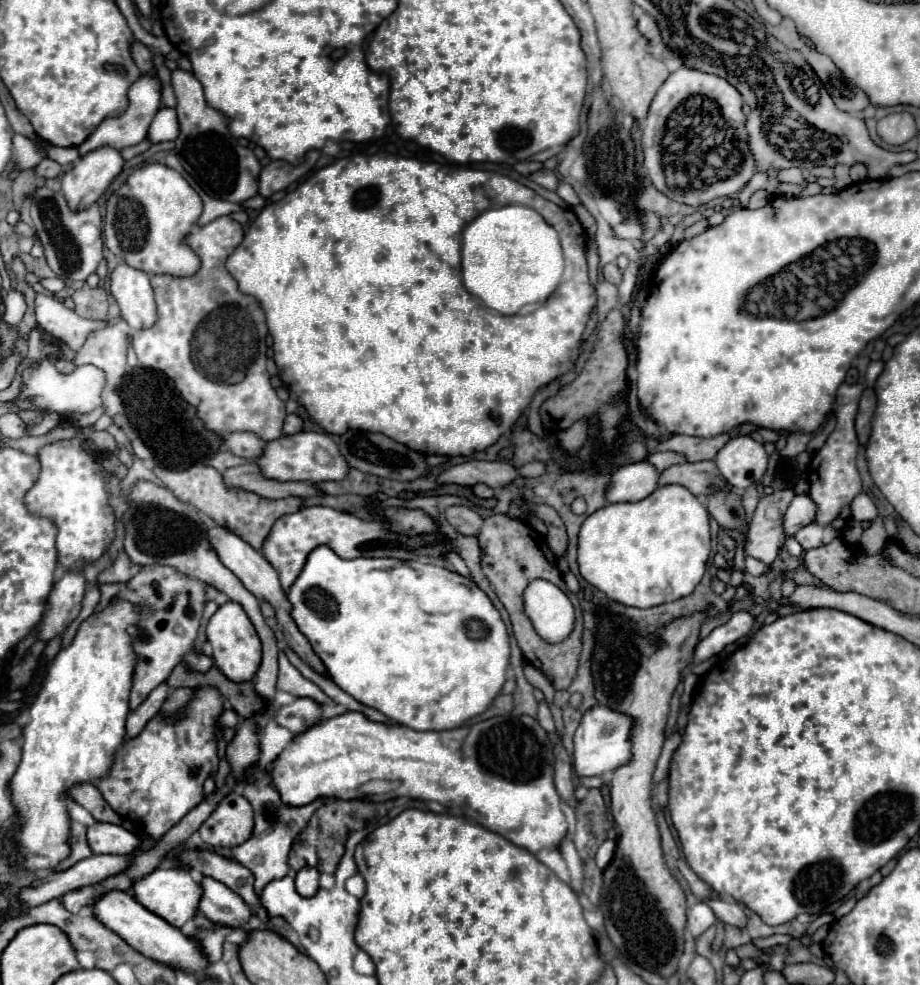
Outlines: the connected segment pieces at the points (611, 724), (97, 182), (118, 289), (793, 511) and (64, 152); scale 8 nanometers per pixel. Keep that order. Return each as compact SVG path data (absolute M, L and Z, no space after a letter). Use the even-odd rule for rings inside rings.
M596 706L588 710L574 736L574 770L578 776L600 776L602 772L612 772L616 766L630 762L630 730L632 720L620 712L606 706Z
M102 146L82 156L62 176L62 192L70 210L82 210L94 204L122 170L122 166L124 158L120 150L110 146Z
M118 264L110 274L110 292L120 306L122 318L134 328L148 328L156 322L156 304L150 276L128 264Z
M794 496L794 500L790 502L786 514L784 514L784 524L782 530L786 536L794 536L800 528L808 526L810 522L814 522L814 512L816 506L810 500L810 496Z
M48 146L48 158L56 160L58 164L72 164L80 158L78 148L60 148L60 146Z

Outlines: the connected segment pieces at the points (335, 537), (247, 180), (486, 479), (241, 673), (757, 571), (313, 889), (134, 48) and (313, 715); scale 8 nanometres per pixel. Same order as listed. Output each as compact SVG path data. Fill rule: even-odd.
M310 506L300 508L294 514L282 516L274 522L270 534L266 536L262 544L264 558L278 570L280 584L284 590L292 586L296 576L300 574L308 554L320 546L326 544L332 548L340 558L358 558L358 556L388 556L398 560L418 560L418 562L432 562L436 558L442 558L444 552L452 546L446 536L434 538L434 536L396 536L382 528L382 522L364 522L352 514L338 512L334 508L326 506Z
M180 68L172 70L172 88L176 94L176 112L180 124L180 134L174 140L174 150L184 170L190 172L190 176L200 184L200 188L212 198L240 204L256 196L260 162L256 160L250 148L244 148L232 140L226 126L226 118L206 104L202 84L196 80L196 76ZM206 140L228 140L228 142L206 142Z
M468 460L458 466L446 468L438 474L438 484L460 484L460 486L476 486L486 484L490 488L502 488L510 484L516 476L530 478L540 476L544 472L542 462L530 462L522 468L514 468L506 462L484 462L484 460Z
M226 602L222 604L216 614L210 618L208 626L206 626L206 636L208 642L212 644L212 658L214 658L214 666L232 682L250 682L254 678L254 674L260 668L262 662L262 648L260 648L260 638L252 626L252 622L248 620L246 612L242 610L240 604L236 602Z
M746 558L746 572L750 572L752 576L760 576L768 570L768 564L756 560L756 558Z
M310 866L302 868L296 874L296 890L298 890L298 894L306 896L306 898L314 896L318 892L318 888L320 888L318 878L320 878L320 872L316 868L310 868Z
M132 42L130 44L130 54L132 54L132 60L136 62L136 66L142 70L142 74L150 74L154 70L152 54L150 54L150 50L144 44Z
M296 698L276 712L276 724L288 728L292 734L300 734L316 722L320 722L320 706L312 698Z

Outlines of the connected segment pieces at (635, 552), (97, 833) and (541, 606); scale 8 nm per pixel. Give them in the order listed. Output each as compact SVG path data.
M660 486L640 502L608 504L590 514L578 532L582 578L610 600L652 608L694 592L710 554L708 510L684 486Z
M104 822L90 826L86 838L94 854L132 854L132 850L136 850L136 842L140 842L140 838L126 828Z
M534 580L524 590L524 614L548 644L566 640L574 630L574 606L568 596L548 580Z

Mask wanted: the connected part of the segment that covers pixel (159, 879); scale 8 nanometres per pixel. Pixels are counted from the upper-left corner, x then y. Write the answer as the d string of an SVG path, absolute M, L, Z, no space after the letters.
M156 868L154 872L136 880L130 892L146 910L154 912L156 916L160 916L176 928L182 928L190 918L196 916L198 900L202 896L202 888L190 878L188 870L184 868Z

